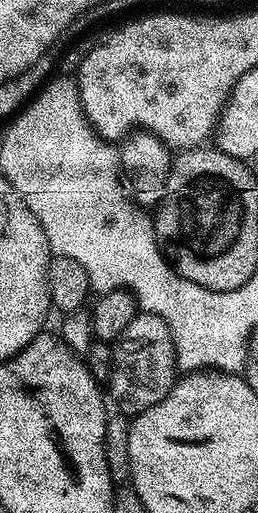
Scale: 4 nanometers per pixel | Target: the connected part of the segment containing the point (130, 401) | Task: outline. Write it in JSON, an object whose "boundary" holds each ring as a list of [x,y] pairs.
{"boundary":[[[137,313],[134,321],[122,329],[112,347],[112,376],[107,381],[106,391],[116,402],[115,410],[129,417],[141,415],[170,393],[177,378],[176,350],[166,321],[157,315]]]}

